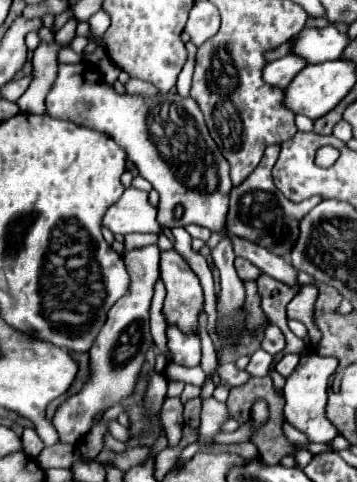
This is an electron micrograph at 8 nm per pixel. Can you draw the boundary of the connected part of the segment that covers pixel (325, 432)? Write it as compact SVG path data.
M304 352L302 358L300 358L300 364L296 366L294 374L286 380L286 386L284 386L284 418L294 426L298 428L300 432L306 434L306 438L310 442L328 442L332 440L338 430L328 422L324 410L326 410L326 390L328 390L328 378L334 374L338 366L338 360L336 358L326 358L322 360L322 356L316 356L314 352Z

